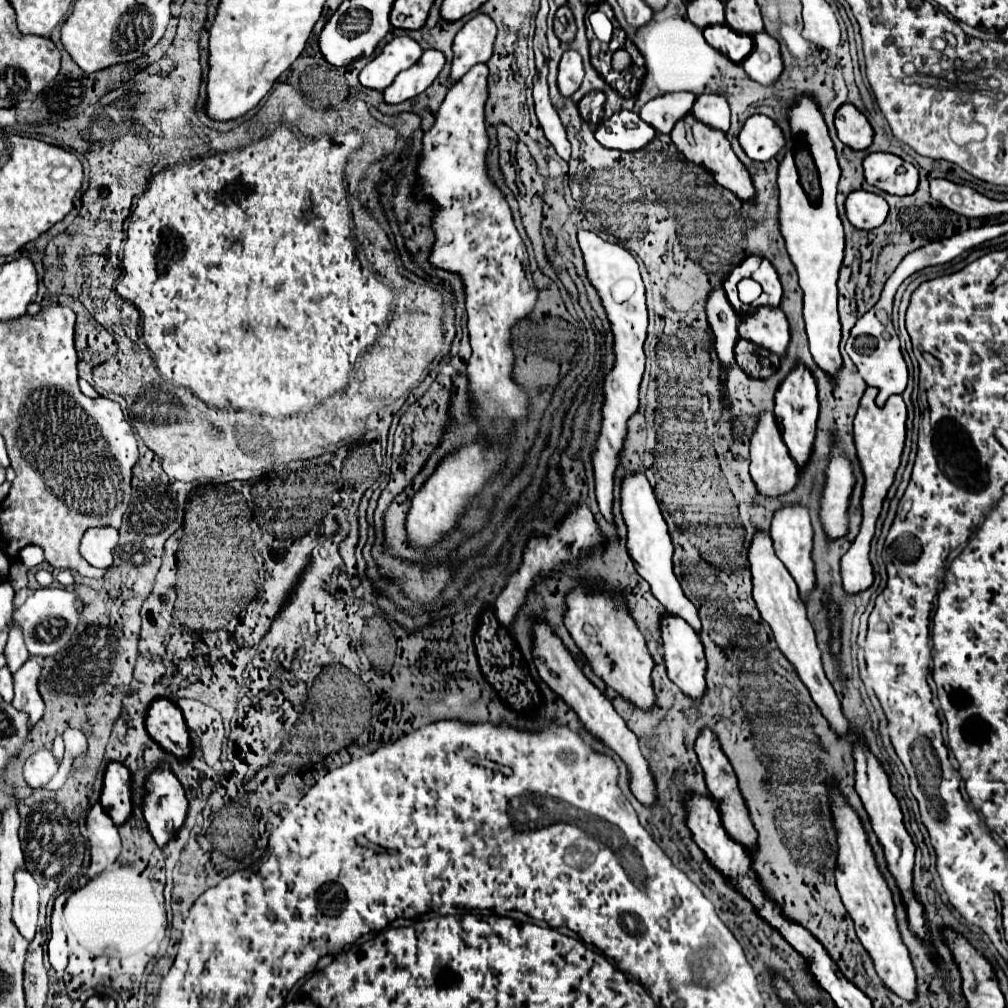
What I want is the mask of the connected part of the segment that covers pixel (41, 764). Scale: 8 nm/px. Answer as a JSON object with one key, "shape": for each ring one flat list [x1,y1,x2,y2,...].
{"shape":[[36,751,24,763,24,781,32,789,42,789,58,771,60,763,52,751]]}

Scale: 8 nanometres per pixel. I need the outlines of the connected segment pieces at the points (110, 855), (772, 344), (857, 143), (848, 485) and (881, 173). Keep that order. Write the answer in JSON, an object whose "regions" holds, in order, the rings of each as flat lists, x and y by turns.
{"regions":[[[100,803,94,805,86,817,86,835,90,839,92,853,88,875,92,877,110,867,118,859,122,847,118,827,114,825,114,821,110,821,110,815,106,813,106,809,102,809]],[[756,309,756,313,744,315,738,333,780,357,790,345,790,325,782,309]],[[844,103,836,111,836,131,844,145,852,149,864,151,872,143,872,127,852,103]],[[834,447,826,469,826,487,822,497,822,525,830,539,848,533,846,509,848,509,848,497,852,493,852,485,854,485,852,467,844,457,842,449]],[[870,153,864,159,864,177,892,195,910,195,918,187,918,169,892,153]]]}

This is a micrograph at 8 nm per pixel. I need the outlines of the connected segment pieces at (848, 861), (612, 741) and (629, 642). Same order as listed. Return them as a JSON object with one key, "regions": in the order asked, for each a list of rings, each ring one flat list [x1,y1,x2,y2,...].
{"regions":[[[838,789,830,791,832,799,832,811,834,811,834,825,838,829,838,869,836,869,836,887,840,891,842,903,846,905,854,925,856,925,856,935,860,943,866,947,870,953,874,967,878,975,882,977,884,985,892,989,896,995,902,999,912,1001,916,997,916,973,908,955,906,945,900,939,900,931,896,927,896,917,894,917,894,901,892,893,882,877,882,873,876,867,874,853,868,845,866,833,860,825,858,815,850,809,850,805,836,793]],[[538,623,536,629,534,629,534,635,536,635,536,641,534,641,534,659,536,659,536,669,538,669,540,677,546,681,546,685,550,685,550,689,558,697,562,697,566,701,568,707,574,709,574,713,580,719,580,725,594,739,602,741,608,749,612,749,626,763,626,767,628,767,628,783,630,783,632,795,644,807,654,807,656,805,656,799,658,799,658,787,656,787,656,779,654,779,654,773,650,769,648,757,640,749,638,737,626,727,624,719,614,711,612,703,582,675,582,671,576,667,574,659,570,657,570,653,562,645,562,641,550,631,550,627,546,623]],[[576,587,566,597,566,607,566,629,570,631,582,655,588,659,594,675,598,675,608,687,612,687,622,699,626,699,634,707,650,711,656,705,656,693,652,685,654,661,648,653,642,633,628,615,626,607,618,601,612,601,598,593,590,593,582,587]]]}

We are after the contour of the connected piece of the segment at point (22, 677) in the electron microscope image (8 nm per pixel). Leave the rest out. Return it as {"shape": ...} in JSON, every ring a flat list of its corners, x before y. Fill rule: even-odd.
{"shape":[[30,657,16,673,14,673,14,701,16,709,30,713,30,727,42,717,44,701,38,693,38,679,42,675,42,665]]}

